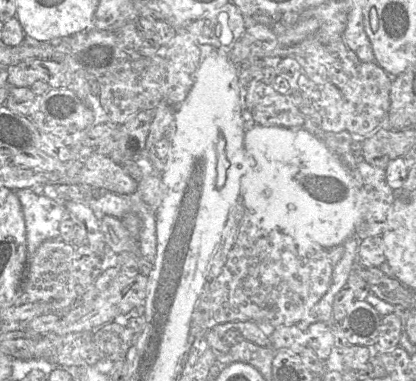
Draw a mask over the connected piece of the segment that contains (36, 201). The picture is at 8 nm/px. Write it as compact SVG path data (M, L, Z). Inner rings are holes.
M30 188L16 190L26 227L26 245L29 257L46 240L60 238L59 225L66 217L61 201L35 194Z

